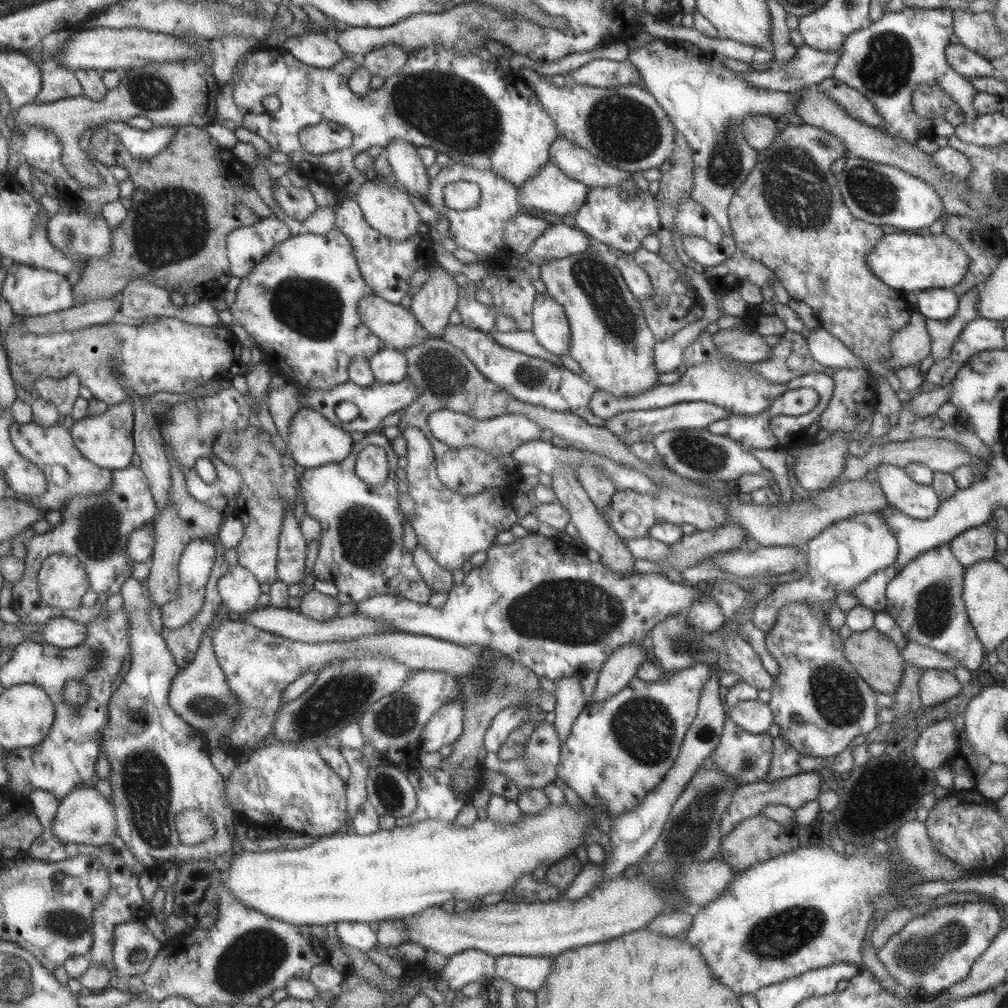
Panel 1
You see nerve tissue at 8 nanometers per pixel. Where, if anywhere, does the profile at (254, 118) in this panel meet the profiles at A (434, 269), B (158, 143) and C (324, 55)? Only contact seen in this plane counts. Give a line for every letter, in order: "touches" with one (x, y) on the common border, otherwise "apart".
A: apart
B: apart
C: touches (310, 65)

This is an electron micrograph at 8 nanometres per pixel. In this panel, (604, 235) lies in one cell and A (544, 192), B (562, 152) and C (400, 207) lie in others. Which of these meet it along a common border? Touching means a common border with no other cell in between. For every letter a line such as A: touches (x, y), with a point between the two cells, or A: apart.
A: touches (584, 198)
B: touches (611, 184)
C: apart

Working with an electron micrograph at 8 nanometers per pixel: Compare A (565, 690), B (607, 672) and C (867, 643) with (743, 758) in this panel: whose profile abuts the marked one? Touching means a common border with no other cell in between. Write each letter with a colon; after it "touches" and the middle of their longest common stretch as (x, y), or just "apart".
A: apart
B: apart
C: apart

